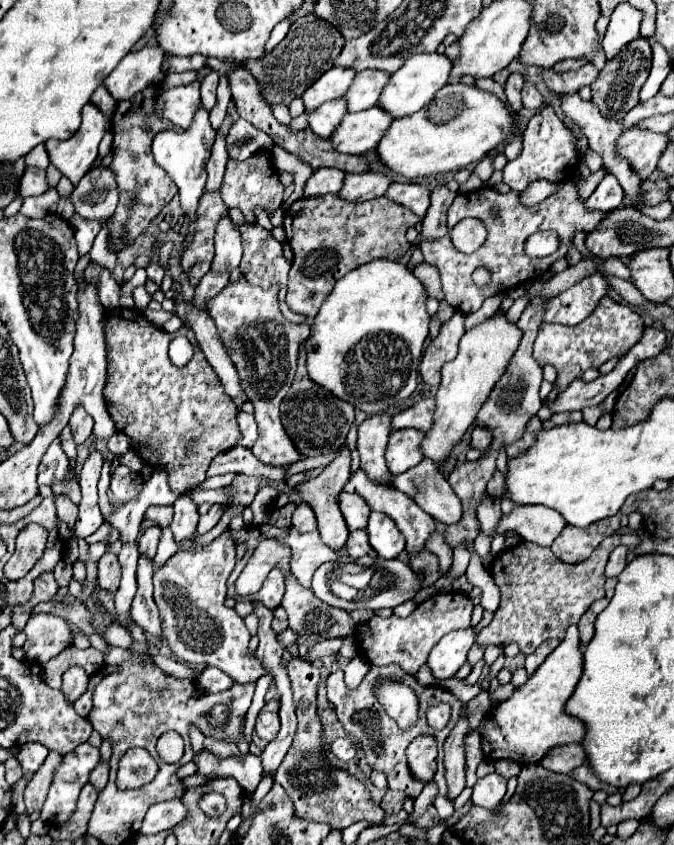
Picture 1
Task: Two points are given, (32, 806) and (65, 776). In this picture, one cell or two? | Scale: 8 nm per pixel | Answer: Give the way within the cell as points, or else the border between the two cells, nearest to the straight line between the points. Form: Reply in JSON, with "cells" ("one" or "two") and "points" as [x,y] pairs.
{"cells":"two","points":[[40,812],[43,809],[54,773],[56,772],[56,769],[59,767],[59,764],[61,763],[62,755]]}

